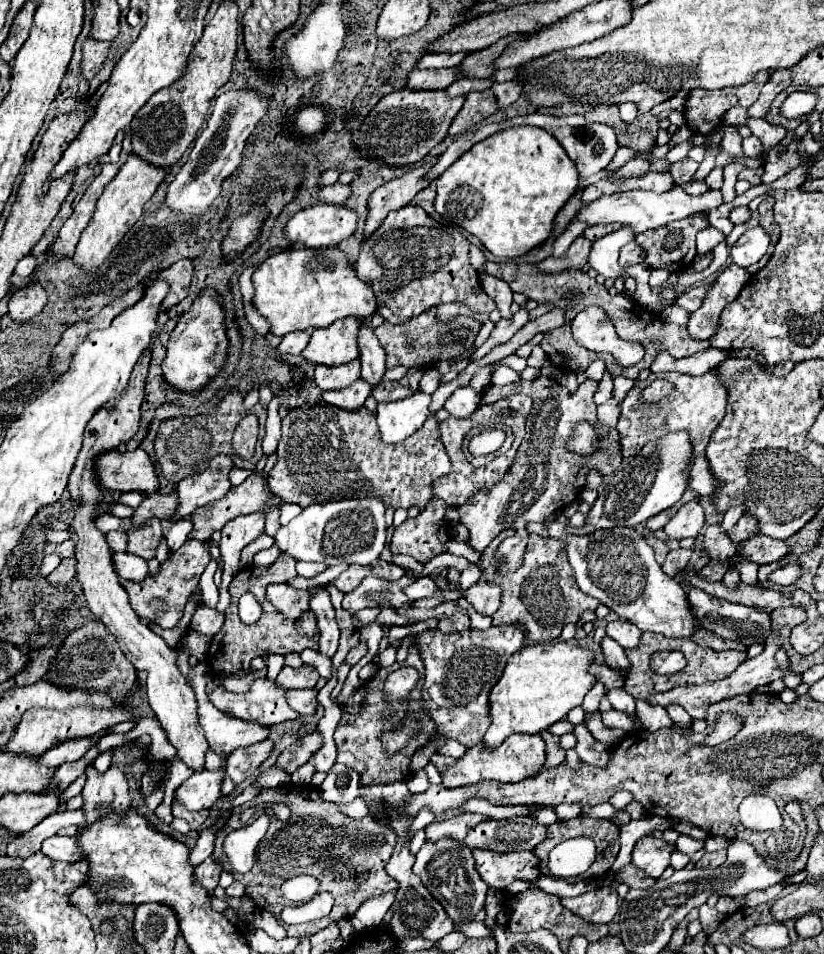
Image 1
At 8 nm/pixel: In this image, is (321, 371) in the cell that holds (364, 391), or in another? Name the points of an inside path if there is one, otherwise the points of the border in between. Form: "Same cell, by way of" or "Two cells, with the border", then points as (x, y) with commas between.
Two cells, with the border (323, 392), (346, 389), (348, 386), (353, 385), (354, 382), (359, 381), (361, 377)

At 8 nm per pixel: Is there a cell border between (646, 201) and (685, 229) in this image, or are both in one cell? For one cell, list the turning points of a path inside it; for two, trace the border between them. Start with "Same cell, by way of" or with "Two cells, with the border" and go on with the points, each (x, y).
Two cells, with the border (635, 237), (638, 237), (638, 234), (643, 234), (646, 230), (661, 228), (662, 226), (670, 225), (670, 222), (683, 220), (699, 213), (707, 213)

